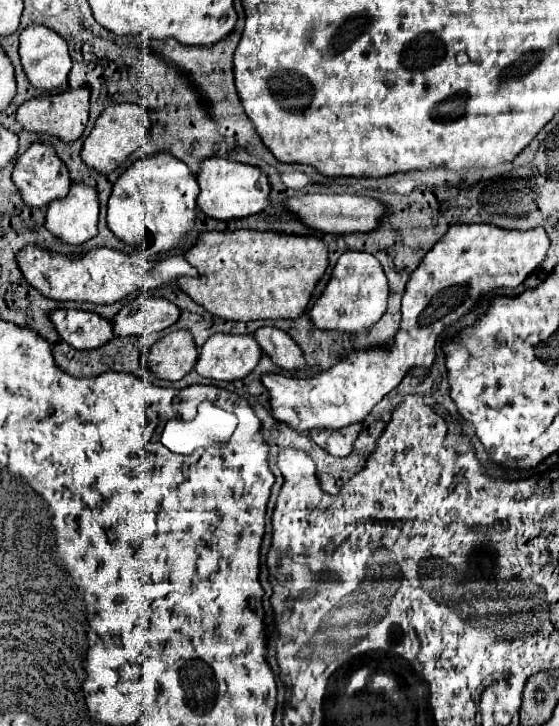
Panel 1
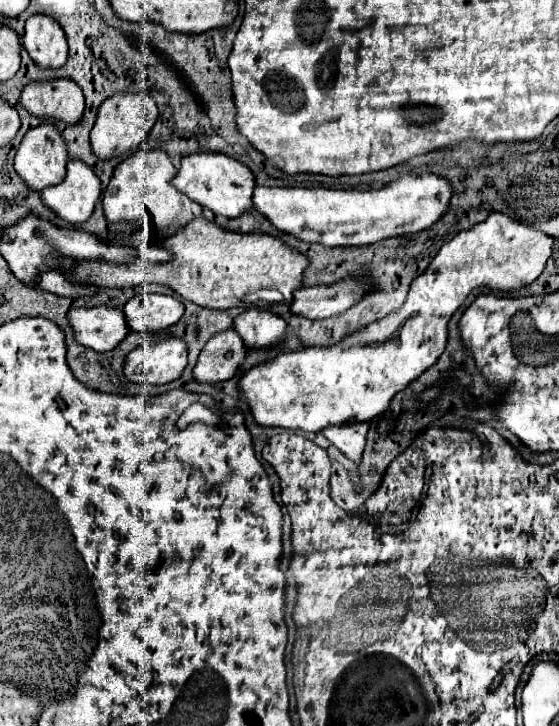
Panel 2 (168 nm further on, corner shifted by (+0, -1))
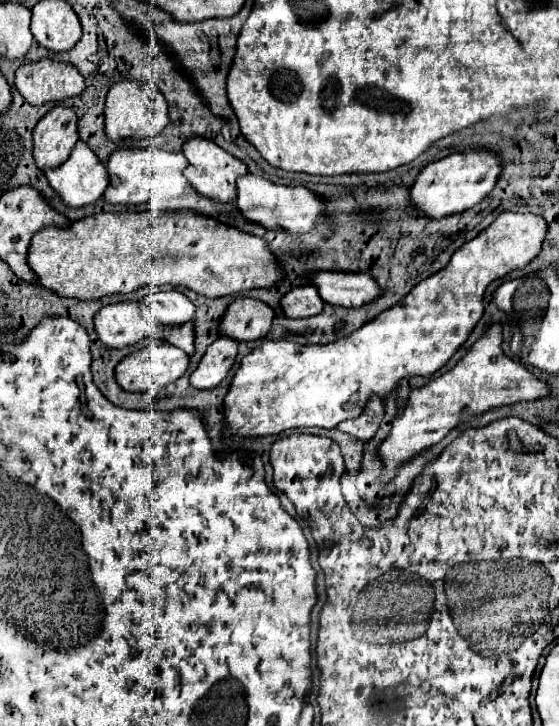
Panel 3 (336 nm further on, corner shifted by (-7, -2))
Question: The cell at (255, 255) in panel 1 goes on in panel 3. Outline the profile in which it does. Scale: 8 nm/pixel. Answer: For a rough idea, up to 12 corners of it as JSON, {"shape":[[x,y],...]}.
{"shape":[[194,211],[100,213],[32,237],[58,295],[282,283],[268,243]]}

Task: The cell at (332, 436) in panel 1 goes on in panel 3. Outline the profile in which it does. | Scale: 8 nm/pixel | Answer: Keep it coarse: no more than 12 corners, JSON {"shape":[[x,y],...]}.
{"shape":[[372,397],[364,413],[338,429],[362,443],[376,435],[384,405]]}

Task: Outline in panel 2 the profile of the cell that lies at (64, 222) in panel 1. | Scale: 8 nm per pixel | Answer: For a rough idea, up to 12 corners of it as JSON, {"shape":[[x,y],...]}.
{"shape":[[81,160],[67,162],[43,202],[71,224],[85,222],[101,180]]}

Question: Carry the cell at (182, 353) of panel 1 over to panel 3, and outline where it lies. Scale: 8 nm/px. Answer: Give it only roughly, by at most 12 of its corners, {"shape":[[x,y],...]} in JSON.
{"shape":[[148,345],[122,359],[122,389],[158,391],[190,365],[182,349]]}

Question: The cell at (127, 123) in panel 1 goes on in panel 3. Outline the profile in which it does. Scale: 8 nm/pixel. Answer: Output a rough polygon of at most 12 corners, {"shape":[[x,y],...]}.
{"shape":[[150,83],[112,85],[104,107],[110,141],[146,139],[168,125]]}

